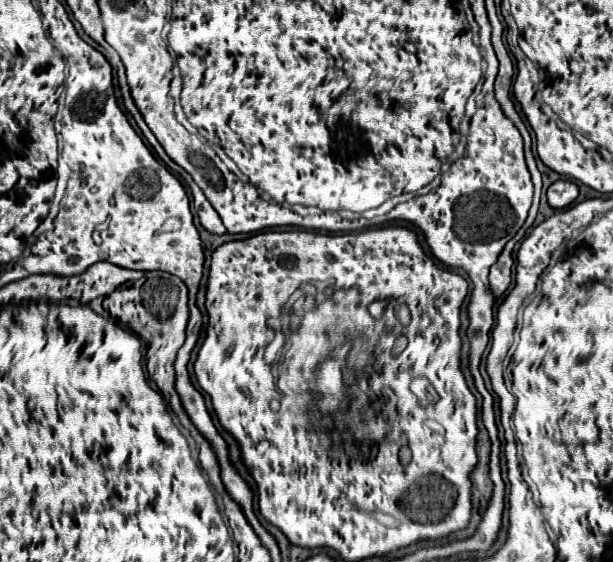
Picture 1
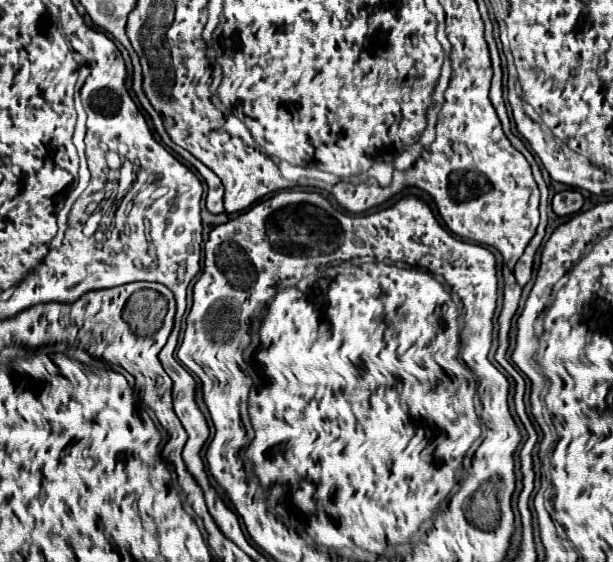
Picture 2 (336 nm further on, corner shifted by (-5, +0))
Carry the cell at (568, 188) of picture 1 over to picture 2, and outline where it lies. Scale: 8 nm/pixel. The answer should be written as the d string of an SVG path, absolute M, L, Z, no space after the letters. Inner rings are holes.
M563 190L563 192L553 196L551 206L553 206L553 212L557 216L571 216L571 214L577 214L581 210L583 196L577 190Z

